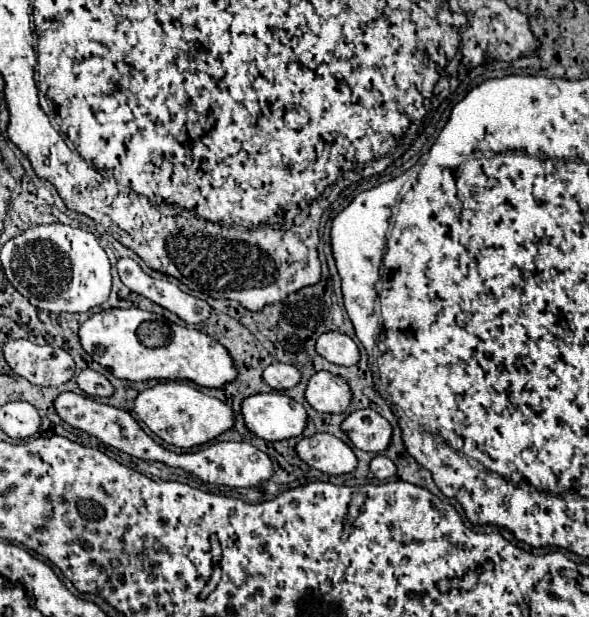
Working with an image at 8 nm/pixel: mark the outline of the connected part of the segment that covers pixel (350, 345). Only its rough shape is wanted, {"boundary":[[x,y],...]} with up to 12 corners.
{"boundary":[[341,332],[321,334],[315,350],[331,364],[359,362],[357,344]]}

